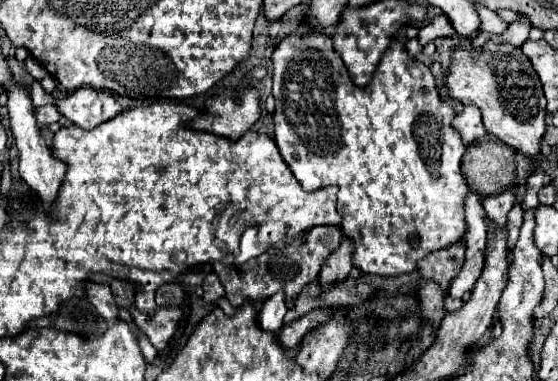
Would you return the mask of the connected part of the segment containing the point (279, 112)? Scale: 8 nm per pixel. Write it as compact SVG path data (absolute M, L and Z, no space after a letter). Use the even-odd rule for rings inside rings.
M301 24L295 28L293 36L281 40L281 44L273 50L271 56L273 62L273 96L275 96L275 144L279 146L279 152L285 160L285 164L289 166L289 170L293 172L293 176L297 178L297 182L301 184L301 188L305 192L313 192L313 190L321 190L327 186L339 186L339 190L343 194L339 194L339 206L337 212L343 218L343 234L345 238L353 240L355 244L355 252L353 252L353 266L357 266L363 274L379 274L379 276L399 276L405 272L413 272L417 270L417 262L421 258L425 258L427 254L447 248L449 244L457 244L465 238L467 234L467 224L465 224L465 196L469 194L469 186L467 180L461 174L461 158L465 154L465 144L461 142L459 132L451 126L451 120L455 118L455 110L443 102L437 94L435 88L435 80L433 74L429 72L429 68L417 60L411 60L405 46L399 40L393 40L389 50L385 52L383 60L377 66L377 72L373 76L373 80L365 86L365 88L357 88L345 66L341 56L333 50L333 42L329 36L317 34L315 30L311 30L309 26Z

